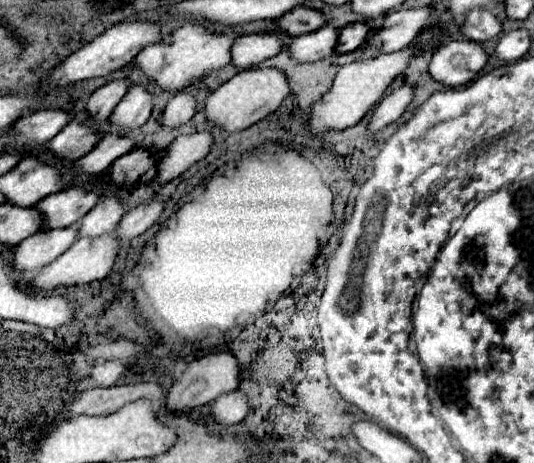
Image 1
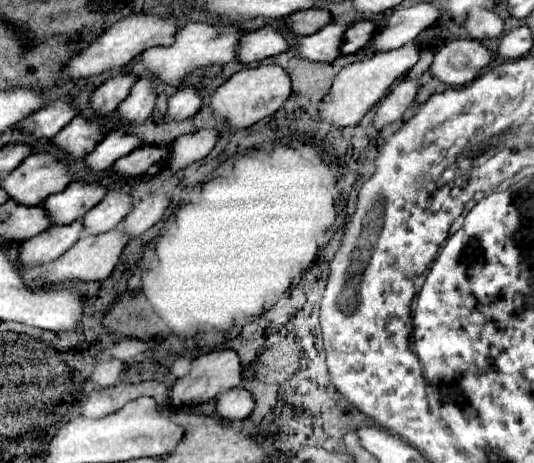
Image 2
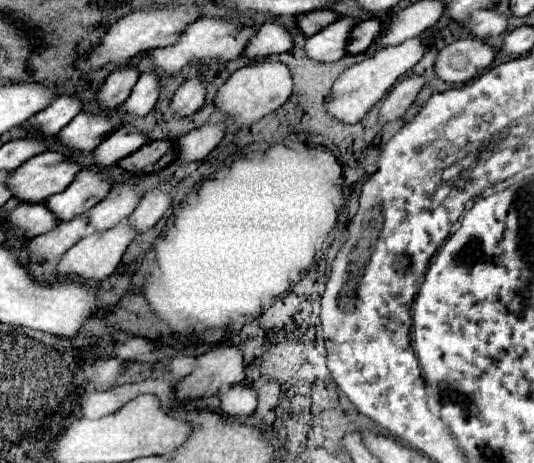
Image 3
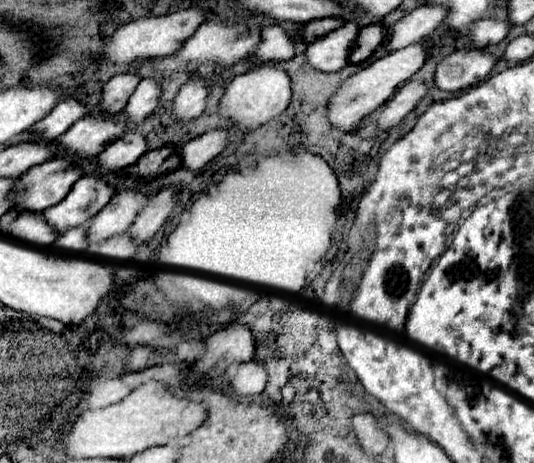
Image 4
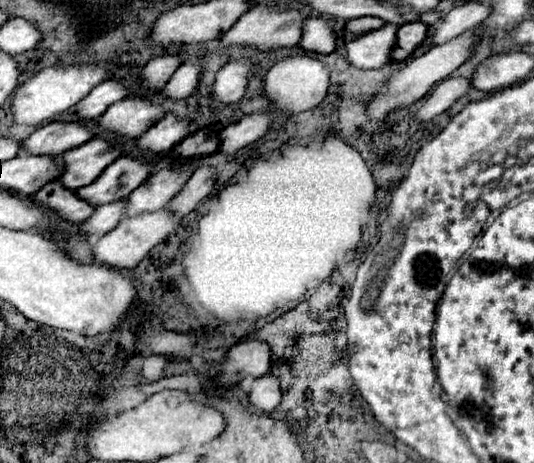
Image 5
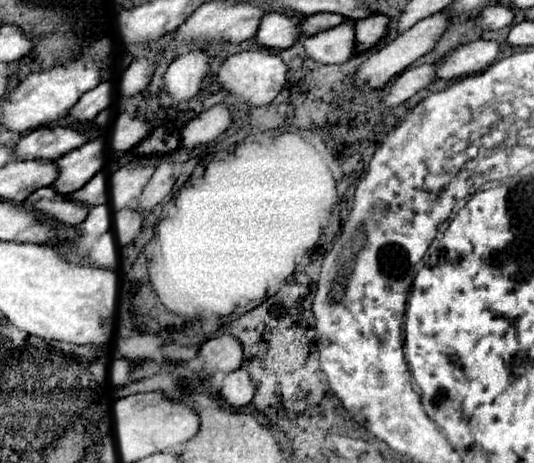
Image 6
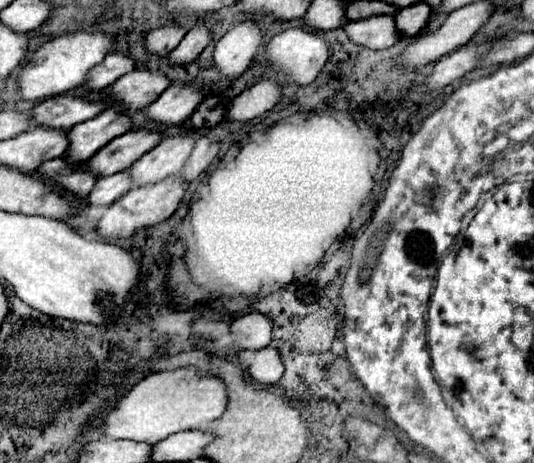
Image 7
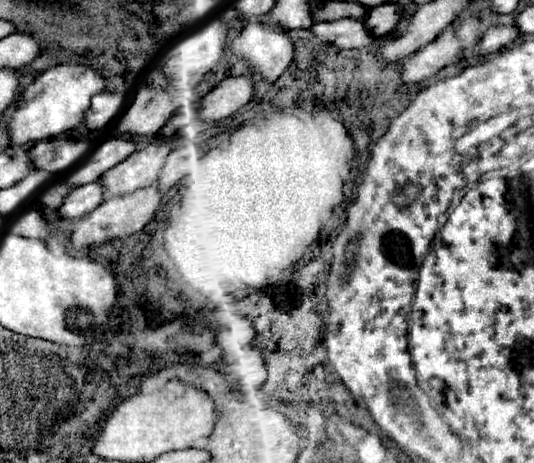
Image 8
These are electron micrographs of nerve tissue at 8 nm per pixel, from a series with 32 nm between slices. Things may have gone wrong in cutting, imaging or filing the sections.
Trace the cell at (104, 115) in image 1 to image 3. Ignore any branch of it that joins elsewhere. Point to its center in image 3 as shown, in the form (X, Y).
(119, 85)

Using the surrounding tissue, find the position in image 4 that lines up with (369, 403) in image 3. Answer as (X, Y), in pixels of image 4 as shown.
(377, 381)

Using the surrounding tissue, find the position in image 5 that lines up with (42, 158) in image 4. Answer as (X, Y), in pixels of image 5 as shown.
(74, 142)

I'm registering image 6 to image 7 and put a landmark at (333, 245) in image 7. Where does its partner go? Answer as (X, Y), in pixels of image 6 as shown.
(303, 260)

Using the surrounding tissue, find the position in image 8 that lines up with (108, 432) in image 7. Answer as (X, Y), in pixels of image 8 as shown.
(92, 452)

